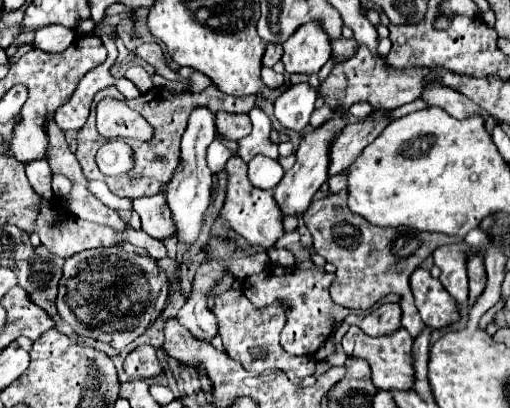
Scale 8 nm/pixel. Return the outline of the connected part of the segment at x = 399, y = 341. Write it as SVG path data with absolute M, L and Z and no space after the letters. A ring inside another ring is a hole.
M351 327L345 337L341 339L343 351L347 355L357 355L363 357L369 367L371 367L371 379L373 385L377 389L385 389L385 391L411 391L413 383L415 383L415 371L413 371L413 339L407 331L399 329L393 335L385 335L385 337L369 337L365 335L359 327Z

